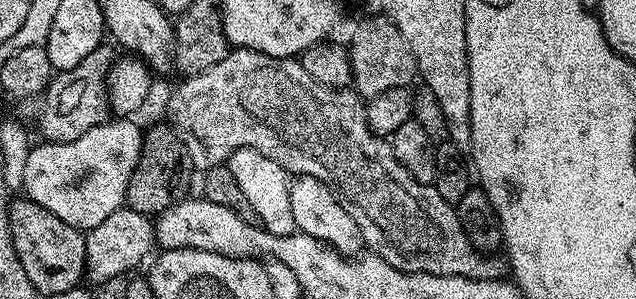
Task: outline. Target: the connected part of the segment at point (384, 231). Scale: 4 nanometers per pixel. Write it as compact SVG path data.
M232 48L227 57L221 59L221 63L213 63L213 67L209 67L192 77L180 80L180 82L180 85L172 91L171 98L167 101L167 113L171 116L169 118L171 128L175 130L175 133L185 143L185 147L191 156L192 166L196 170L206 171L222 165L231 158L233 151L237 151L238 149L261 151L261 155L267 156L268 159L273 159L273 163L280 165L288 175L299 173L298 176L300 178L312 177L329 186L335 192L335 198L339 200L341 207L345 207L345 211L349 211L349 215L353 215L353 223L357 223L359 234L363 236L364 246L374 256L385 259L385 263L389 263L406 273L468 277L469 279L481 279L482 281L498 281L504 276L505 265L502 260L500 260L501 262L494 261L491 258L494 256L484 256L480 250L471 246L469 239L465 235L465 231L461 227L461 219L459 218L456 206L449 204L445 199L441 199L441 195L437 195L434 184L422 185L417 179L413 179L413 175L409 175L409 171L405 171L405 167L401 167L401 163L397 163L397 155L393 155L390 140L379 137L369 127L369 123L367 122L367 106L364 98L360 97L358 93L352 91L350 88L330 89L321 83L317 83L317 79L312 79L309 76L309 71L305 71L302 60L294 57L270 57L252 49L236 48Z

